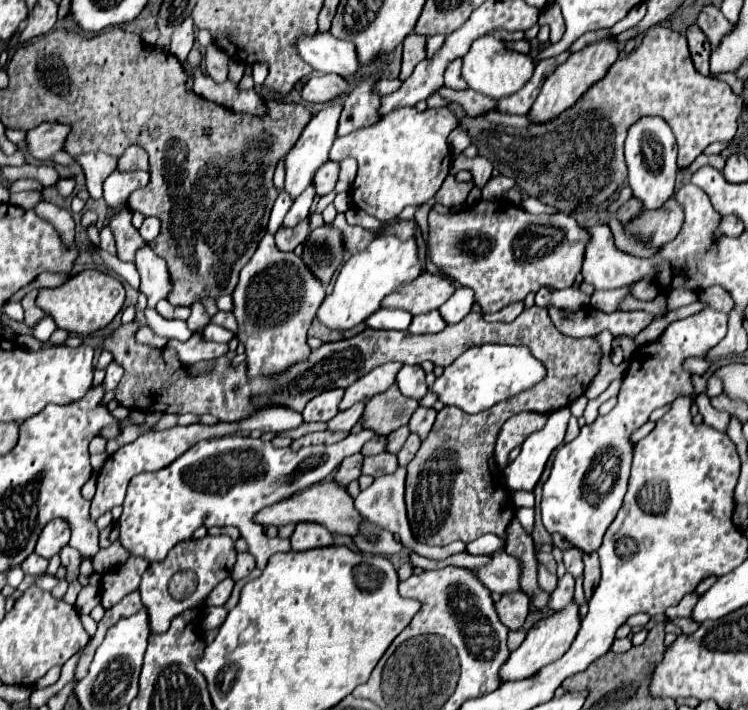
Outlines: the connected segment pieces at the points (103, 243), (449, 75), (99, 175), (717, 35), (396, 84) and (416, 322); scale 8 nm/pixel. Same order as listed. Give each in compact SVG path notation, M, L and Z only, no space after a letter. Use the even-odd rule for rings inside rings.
M104 228L104 230L100 231L100 247L113 255L116 255L116 240L114 240L110 228Z
M454 60L448 66L448 70L444 74L444 80L446 80L446 86L452 88L452 90L464 90L464 88L468 88L468 84L464 82L464 78L460 76L460 62L458 60Z
M90 152L84 156L76 156L74 162L80 164L86 174L86 188L88 188L90 196L102 198L102 184L106 180L106 176L112 170L116 170L116 160L104 152L98 152L98 154Z
M706 6L702 10L702 14L698 18L698 26L708 36L708 40L710 40L712 46L716 46L724 38L724 32L732 32L732 24L714 6Z
M382 77L377 83L376 86L374 87L374 92L378 95L386 95L390 94L400 88L403 82L399 80L398 78L396 79L388 79L385 77Z
M432 310L432 312L428 312L428 314L414 316L408 327L408 331L411 334L436 334L436 332L440 332L444 326L446 326L446 322L442 320L440 312L438 312L438 310Z

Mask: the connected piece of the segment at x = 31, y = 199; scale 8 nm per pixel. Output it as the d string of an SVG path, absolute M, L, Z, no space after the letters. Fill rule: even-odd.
M27 191L10 194L11 204L24 208L25 210L33 209L40 201L44 200L42 193L39 191Z

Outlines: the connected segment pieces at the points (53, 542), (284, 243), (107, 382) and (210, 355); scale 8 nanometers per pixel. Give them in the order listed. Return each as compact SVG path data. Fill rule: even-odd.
M52 520L40 534L36 544L36 554L50 560L54 554L60 552L70 540L70 530L62 520Z
M302 220L294 228L280 228L276 232L276 248L282 252L292 252L298 244L302 244L308 236L308 220Z
M112 362L112 364L108 366L108 370L106 370L106 378L104 378L104 382L102 382L104 392L114 390L114 388L118 386L118 382L120 382L122 374L124 374L124 370L122 370L118 364L114 364L114 362Z
M194 334L188 342L180 340L170 340L168 344L174 348L184 364L196 364L202 360L214 360L218 356L224 356L228 352L228 344L216 344L216 342L206 342L202 340L200 334Z

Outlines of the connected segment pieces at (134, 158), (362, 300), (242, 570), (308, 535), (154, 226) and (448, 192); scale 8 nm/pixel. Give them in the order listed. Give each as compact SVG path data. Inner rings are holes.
M128 146L126 148L126 152L124 152L126 156L124 158L118 158L118 168L122 170L150 170L150 166L148 166L148 156L146 156L146 152L144 150L140 150L138 146Z
M394 234L378 236L370 242L370 246L362 252L356 252L340 270L334 290L324 298L318 308L318 320L326 328L332 330L348 330L360 322L364 322L370 314L380 308L384 296L392 294L400 284L418 278L424 272L422 262L418 258L416 238L400 240Z
M242 552L242 554L238 554L238 560L236 560L236 566L234 566L234 580L240 580L240 578L244 578L244 576L248 576L248 572L252 572L254 570L254 566L256 566L256 560L254 560L254 556L250 554L250 552Z
M298 524L290 542L292 542L292 550L296 550L296 552L324 548L324 546L334 544L332 534L320 524Z
M146 218L144 224L140 226L140 236L142 238L156 238L160 232L160 222L156 218Z
M448 176L434 198L436 198L436 202L442 204L442 206L464 204L472 188L474 188L474 182L456 182L454 176Z

